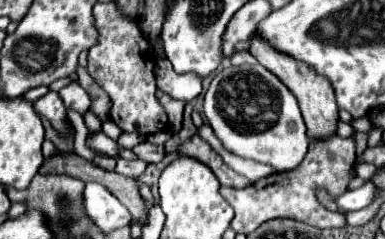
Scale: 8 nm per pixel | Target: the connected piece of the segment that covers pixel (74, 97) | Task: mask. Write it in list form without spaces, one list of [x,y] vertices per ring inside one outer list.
[[[72,81],[70,85],[62,87],[62,89],[60,89],[60,97],[62,97],[62,101],[64,101],[66,107],[70,107],[70,109],[74,109],[74,111],[78,111],[78,113],[86,113],[86,111],[90,109],[90,97],[88,97],[88,93],[80,87],[78,81]]]

